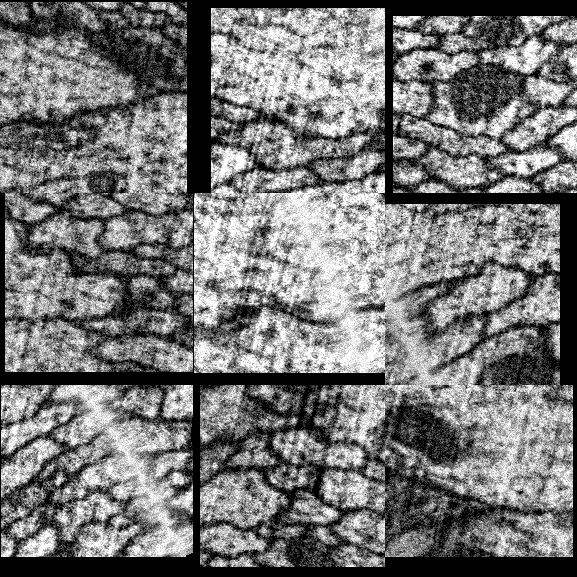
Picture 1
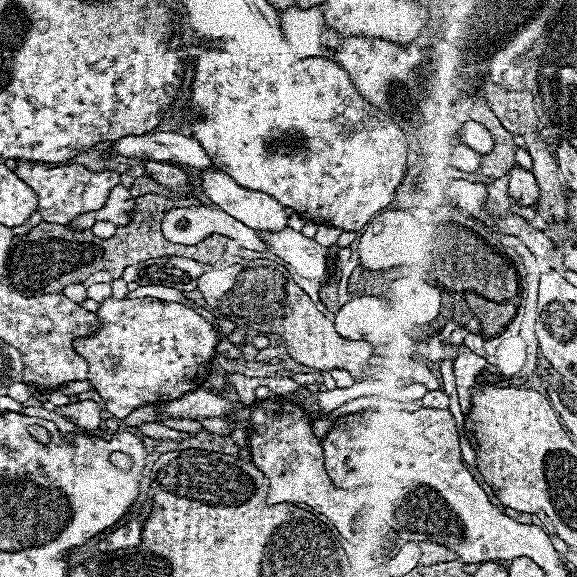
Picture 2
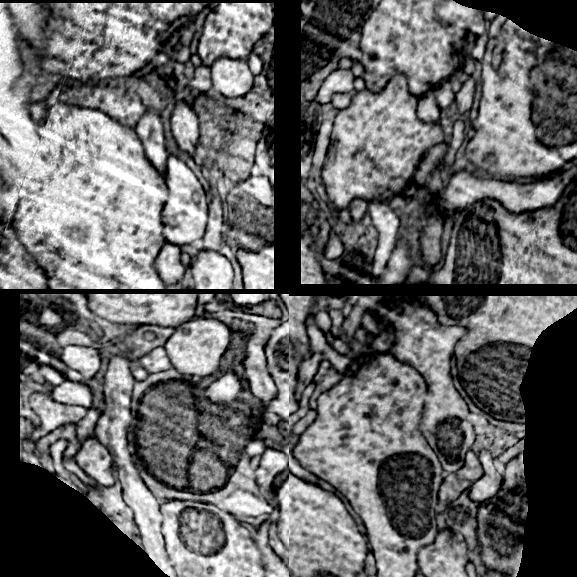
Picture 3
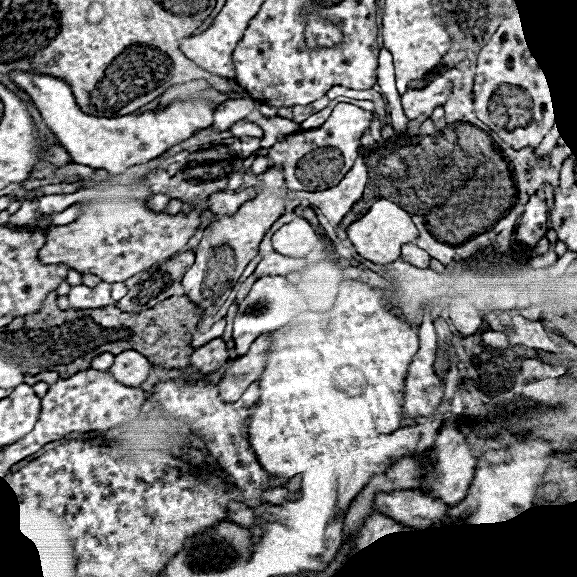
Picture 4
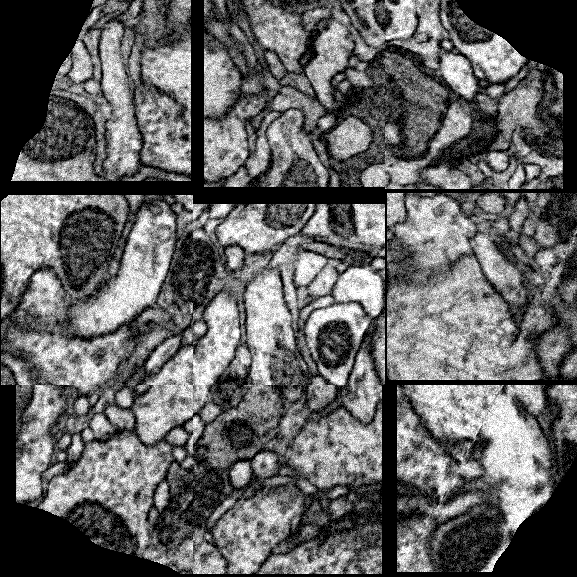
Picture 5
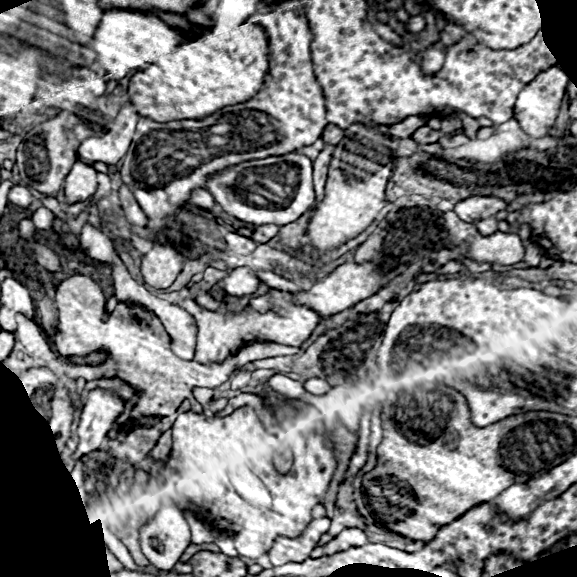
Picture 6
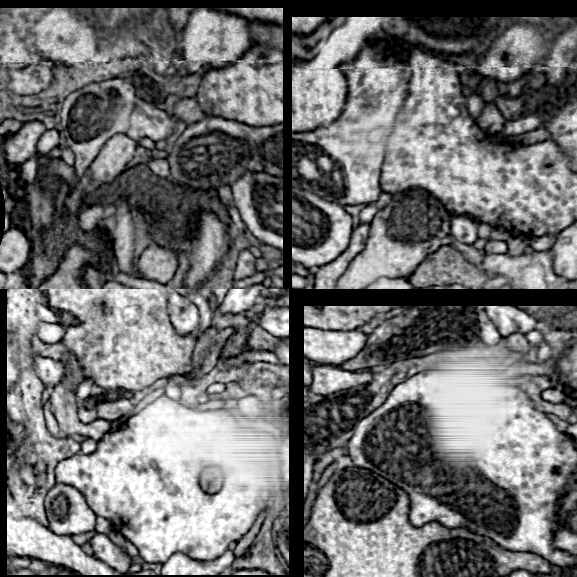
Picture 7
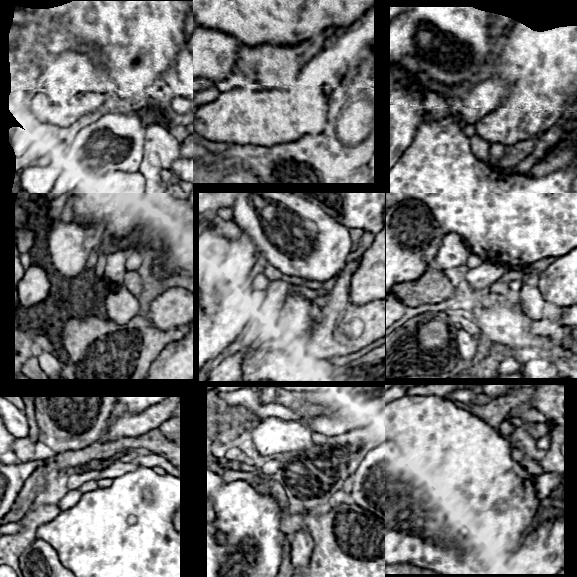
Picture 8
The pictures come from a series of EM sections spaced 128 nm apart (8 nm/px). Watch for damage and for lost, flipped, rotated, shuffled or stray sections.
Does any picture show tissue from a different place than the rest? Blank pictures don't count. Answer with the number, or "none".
1

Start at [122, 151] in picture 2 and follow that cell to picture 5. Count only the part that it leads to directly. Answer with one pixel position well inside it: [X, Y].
[362, 388]

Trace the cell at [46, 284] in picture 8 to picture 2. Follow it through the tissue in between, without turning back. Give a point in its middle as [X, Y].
[521, 188]

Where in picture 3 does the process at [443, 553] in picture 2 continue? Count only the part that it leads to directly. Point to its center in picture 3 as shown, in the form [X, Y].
[452, 488]

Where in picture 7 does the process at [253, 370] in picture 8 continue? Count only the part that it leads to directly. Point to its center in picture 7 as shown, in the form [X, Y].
[327, 348]

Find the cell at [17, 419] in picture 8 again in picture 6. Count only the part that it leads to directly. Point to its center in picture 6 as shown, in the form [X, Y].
[104, 407]

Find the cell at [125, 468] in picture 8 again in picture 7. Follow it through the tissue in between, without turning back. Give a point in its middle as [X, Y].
[111, 410]

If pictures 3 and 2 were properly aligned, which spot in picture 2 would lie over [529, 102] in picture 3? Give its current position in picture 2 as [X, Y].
[53, 473]

